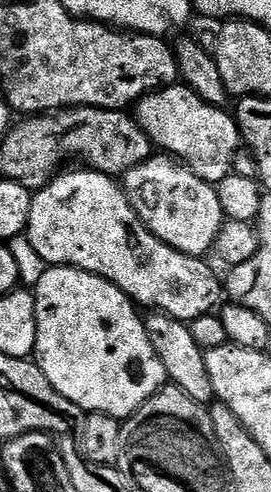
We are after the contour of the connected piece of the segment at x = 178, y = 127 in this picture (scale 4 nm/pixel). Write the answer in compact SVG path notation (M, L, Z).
M185 85L164 87L160 91L151 91L136 104L136 118L140 126L149 135L153 146L159 152L186 164L196 172L205 183L218 184L221 179L232 174L234 158L240 150L240 132L238 120L229 110L208 105L192 88Z

